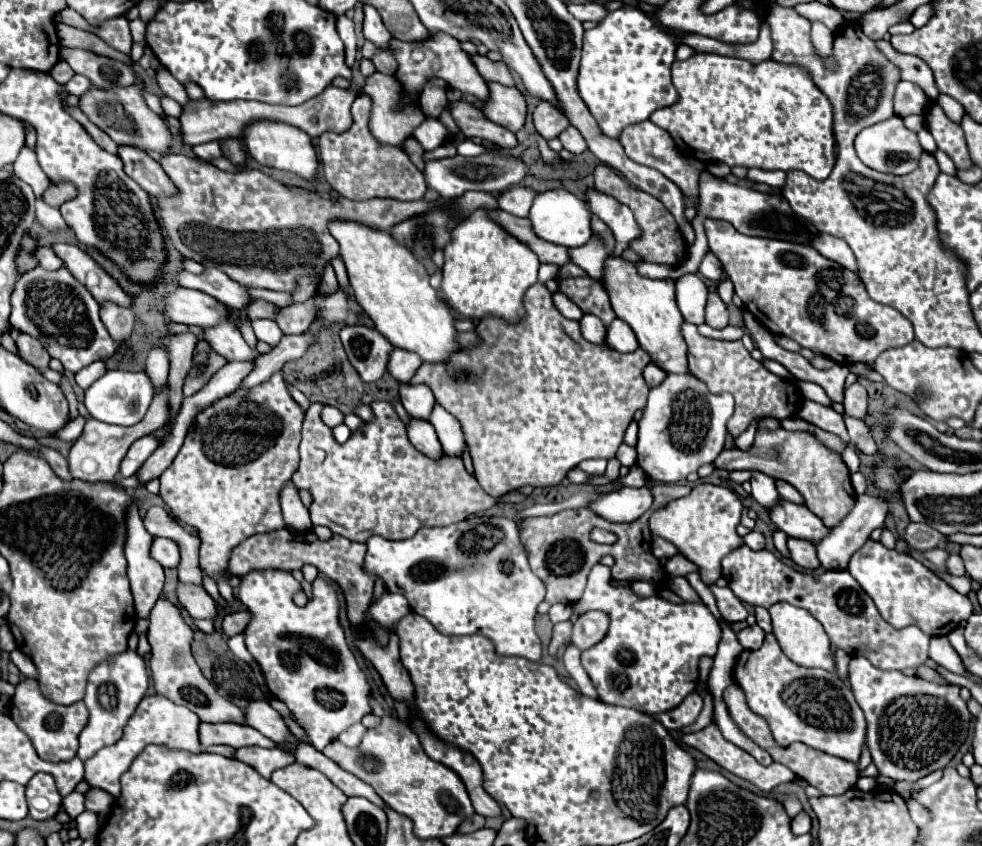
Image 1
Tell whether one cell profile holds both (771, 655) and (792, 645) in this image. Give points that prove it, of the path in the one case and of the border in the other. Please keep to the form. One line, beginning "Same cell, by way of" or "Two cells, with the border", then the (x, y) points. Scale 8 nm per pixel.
Two cells, with the border (772, 633), (778, 640), (784, 655), (790, 661), (796, 663), (796, 665), (807, 668), (820, 668), (821, 670), (836, 674)

